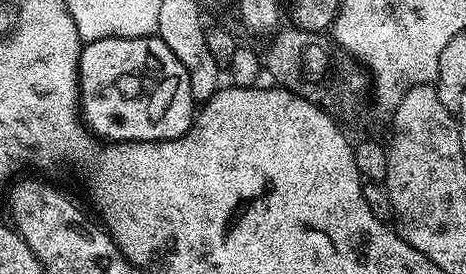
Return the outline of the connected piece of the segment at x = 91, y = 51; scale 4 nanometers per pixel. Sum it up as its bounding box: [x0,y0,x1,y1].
[79,34,195,143]

